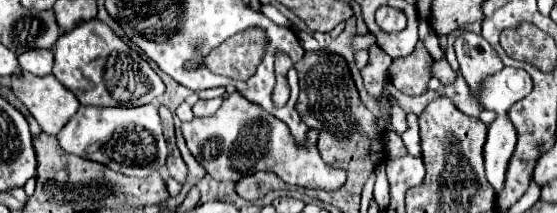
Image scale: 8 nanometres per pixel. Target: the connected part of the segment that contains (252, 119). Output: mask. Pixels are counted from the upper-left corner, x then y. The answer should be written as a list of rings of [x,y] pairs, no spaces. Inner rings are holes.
[[[233,92],[213,116],[193,118],[191,122],[185,122],[181,126],[181,132],[195,160],[215,180],[237,182],[239,178],[243,178],[243,174],[249,176],[259,170],[271,170],[279,174],[279,178],[289,186],[327,190],[327,192],[339,190],[347,180],[345,170],[333,168],[323,162],[317,150],[318,130],[310,129],[307,132],[307,148],[303,148],[291,136],[287,124],[283,124],[281,120],[259,108],[259,104],[251,104],[239,92]]]

